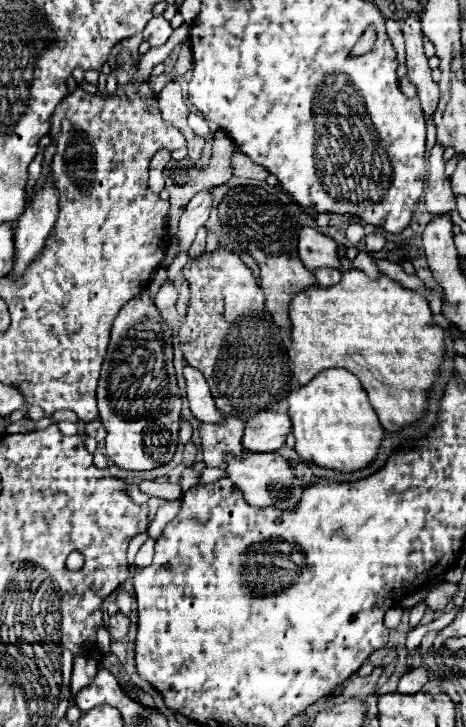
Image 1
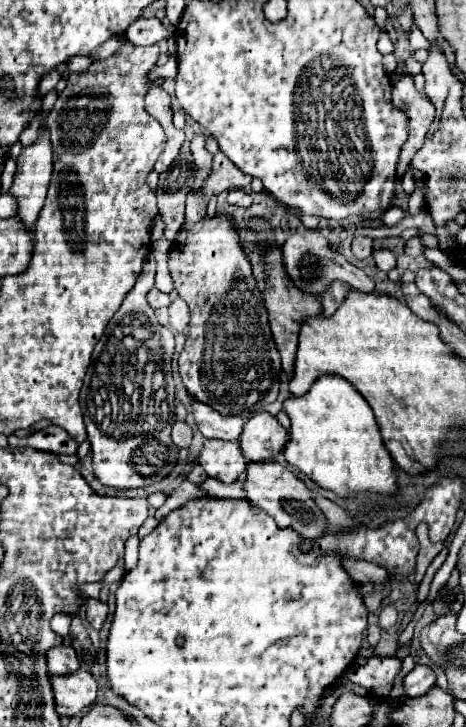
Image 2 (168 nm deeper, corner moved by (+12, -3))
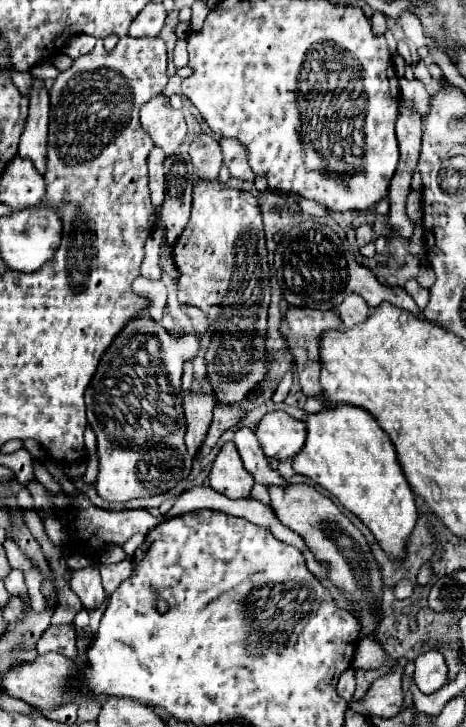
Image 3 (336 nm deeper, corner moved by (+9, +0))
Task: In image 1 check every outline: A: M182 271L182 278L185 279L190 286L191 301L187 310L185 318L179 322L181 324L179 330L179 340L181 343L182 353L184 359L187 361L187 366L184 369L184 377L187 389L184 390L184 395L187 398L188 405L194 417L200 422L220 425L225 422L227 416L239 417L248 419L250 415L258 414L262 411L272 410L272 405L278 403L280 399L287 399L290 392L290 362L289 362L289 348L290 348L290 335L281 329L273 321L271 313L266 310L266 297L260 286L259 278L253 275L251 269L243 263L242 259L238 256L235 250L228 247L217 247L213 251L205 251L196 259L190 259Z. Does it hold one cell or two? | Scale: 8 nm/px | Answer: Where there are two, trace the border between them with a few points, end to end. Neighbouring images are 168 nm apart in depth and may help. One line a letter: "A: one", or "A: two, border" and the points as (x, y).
A: two, border (187, 366), (196, 368), (201, 373), (215, 404), (227, 415)

